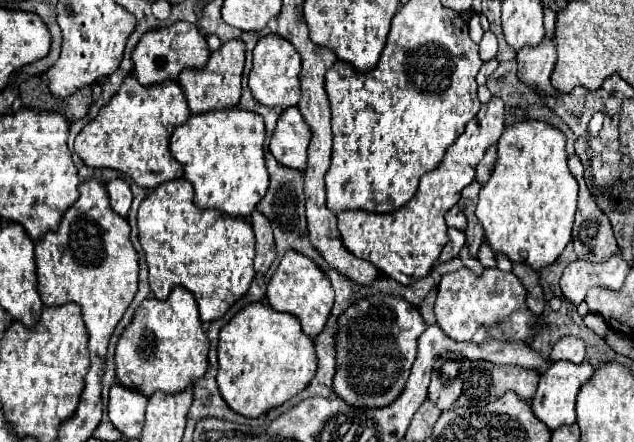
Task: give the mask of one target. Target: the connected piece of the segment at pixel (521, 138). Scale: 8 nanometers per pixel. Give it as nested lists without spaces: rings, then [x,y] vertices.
[[[523,120],[505,128],[497,144],[499,160],[477,204],[477,218],[493,252],[503,252],[509,260],[527,262],[539,270],[553,264],[571,240],[577,182],[567,168],[565,142],[565,134],[543,120]]]

